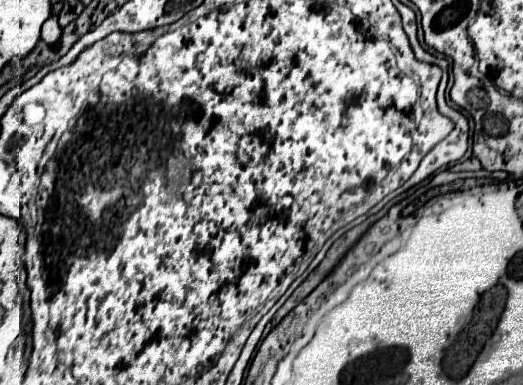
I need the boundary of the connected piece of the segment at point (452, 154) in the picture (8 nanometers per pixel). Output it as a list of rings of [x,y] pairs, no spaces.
[[[439,110],[439,112],[445,114],[445,116],[449,116],[455,122],[455,128],[453,128],[453,132],[445,140],[441,140],[437,146],[433,146],[429,150],[429,154],[421,160],[419,168],[409,178],[409,182],[405,184],[405,188],[411,188],[411,186],[419,184],[421,180],[425,180],[427,176],[431,176],[435,170],[439,170],[445,164],[461,160],[461,156],[467,150],[467,130],[469,130],[467,118],[461,112],[457,112],[457,110]]]

